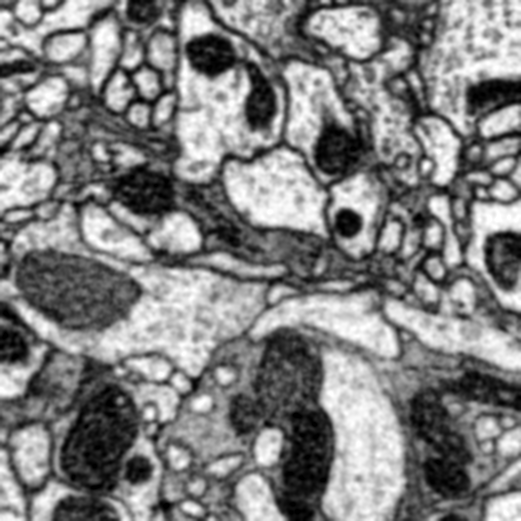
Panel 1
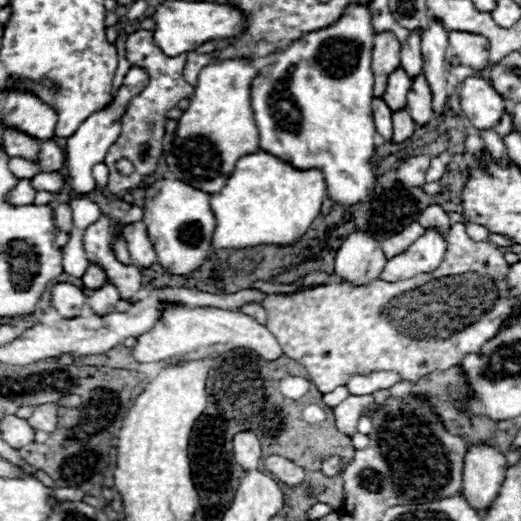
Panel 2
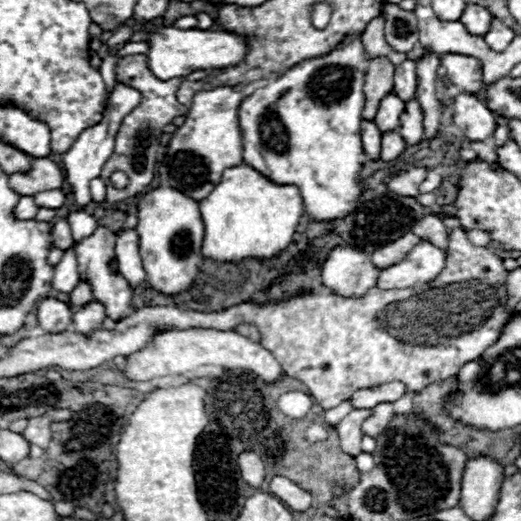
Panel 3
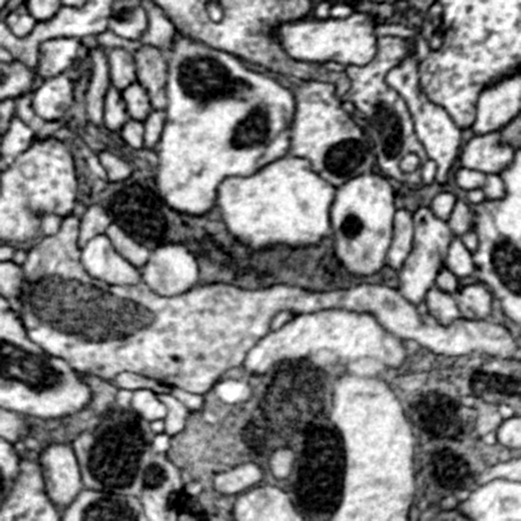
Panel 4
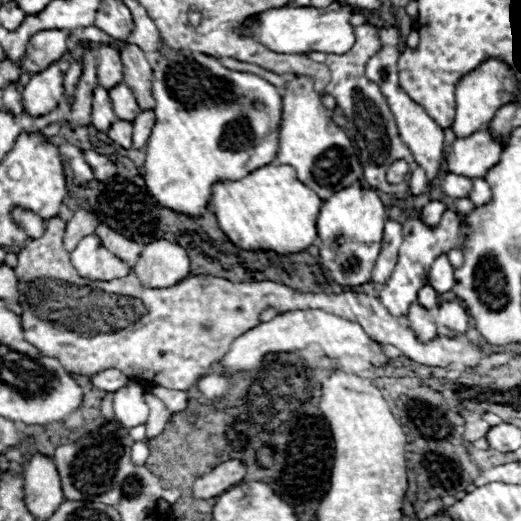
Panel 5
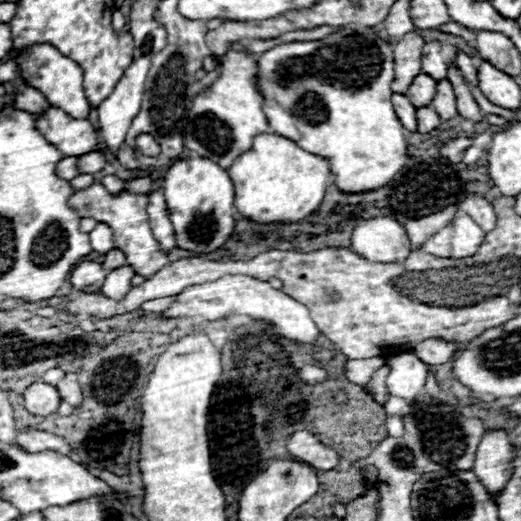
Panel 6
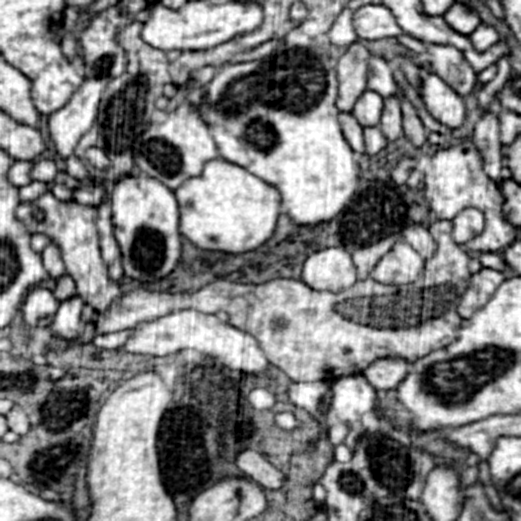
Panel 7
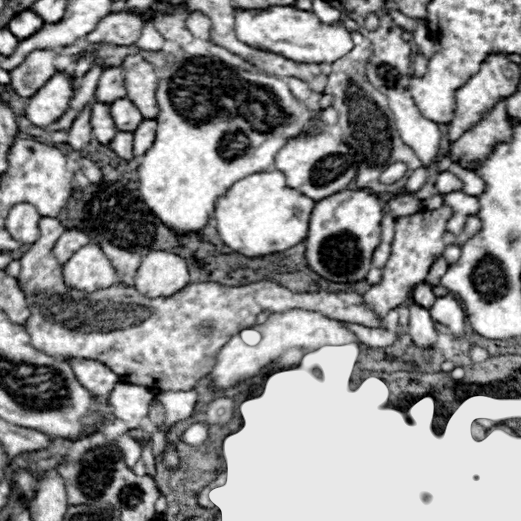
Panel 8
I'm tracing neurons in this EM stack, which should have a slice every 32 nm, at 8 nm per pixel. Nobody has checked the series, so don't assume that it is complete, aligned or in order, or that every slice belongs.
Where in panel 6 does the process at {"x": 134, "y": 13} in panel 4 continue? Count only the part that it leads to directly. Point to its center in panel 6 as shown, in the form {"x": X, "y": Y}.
{"x": 427, "y": 11}

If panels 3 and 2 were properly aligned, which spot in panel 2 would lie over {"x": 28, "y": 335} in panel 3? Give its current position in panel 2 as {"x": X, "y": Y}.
{"x": 44, "y": 322}

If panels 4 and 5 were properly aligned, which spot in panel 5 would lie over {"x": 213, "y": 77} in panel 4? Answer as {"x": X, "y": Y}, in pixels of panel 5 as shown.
{"x": 195, "y": 77}

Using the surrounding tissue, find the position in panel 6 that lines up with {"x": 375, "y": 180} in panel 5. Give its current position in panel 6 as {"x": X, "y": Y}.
{"x": 171, "y": 150}

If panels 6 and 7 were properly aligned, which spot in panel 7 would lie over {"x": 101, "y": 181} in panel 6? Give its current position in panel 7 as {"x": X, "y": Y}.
{"x": 51, "y": 189}

